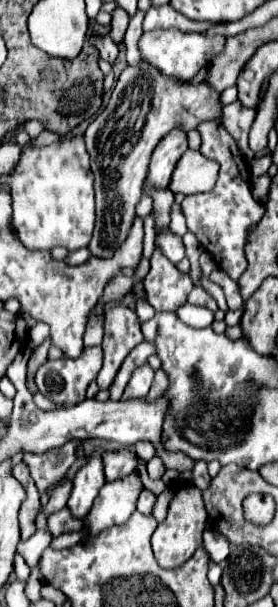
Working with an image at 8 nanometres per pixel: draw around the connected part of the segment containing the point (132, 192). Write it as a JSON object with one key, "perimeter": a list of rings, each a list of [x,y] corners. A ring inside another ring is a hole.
{"perimeter":[[[143,59],[139,65],[127,65],[121,71],[109,105],[85,131],[97,199],[95,231],[89,243],[91,255],[111,257],[113,251],[127,239],[135,219],[135,205],[143,195],[141,187],[147,175],[149,157],[157,143],[171,129],[183,129],[187,133],[201,121],[217,117],[221,117],[219,93],[215,93],[209,85],[193,85],[177,81],[175,77],[163,77],[163,73],[151,69],[151,65]]]}

